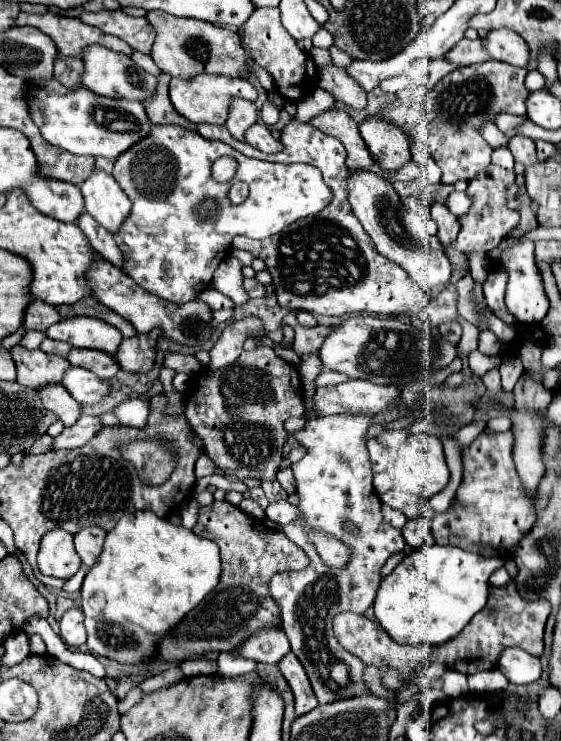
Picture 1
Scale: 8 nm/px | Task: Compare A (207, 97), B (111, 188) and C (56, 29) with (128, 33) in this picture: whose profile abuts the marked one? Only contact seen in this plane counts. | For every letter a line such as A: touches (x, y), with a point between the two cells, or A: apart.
A: apart
B: apart
C: touches (105, 33)

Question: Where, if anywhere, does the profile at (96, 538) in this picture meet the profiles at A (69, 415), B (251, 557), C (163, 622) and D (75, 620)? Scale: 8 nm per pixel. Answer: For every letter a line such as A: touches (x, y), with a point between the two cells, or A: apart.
A: apart
B: apart
C: touches (100, 551)
D: apart

